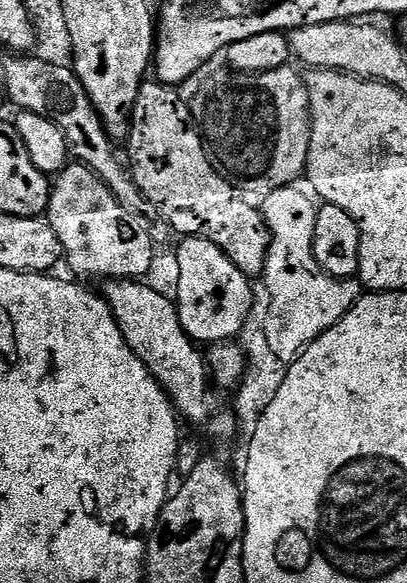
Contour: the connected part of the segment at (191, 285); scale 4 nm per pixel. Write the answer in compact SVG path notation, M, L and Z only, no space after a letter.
M187 236L180 241L181 245L177 248L177 296L175 295L175 303L177 305L177 313L181 319L183 330L188 334L190 340L201 346L212 346L214 344L224 344L233 342L242 335L244 323L247 320L248 311L252 306L252 290L253 284L250 277L243 274L243 270L239 270L239 266L235 266L235 262L231 262L231 258L227 258L227 254L223 250L219 250L219 246L215 246L211 242L207 242L198 236Z

